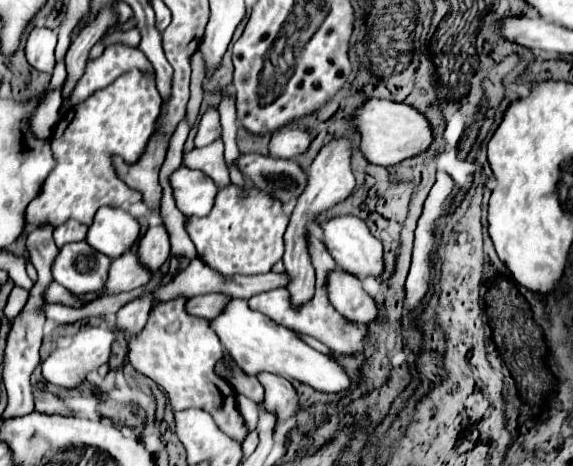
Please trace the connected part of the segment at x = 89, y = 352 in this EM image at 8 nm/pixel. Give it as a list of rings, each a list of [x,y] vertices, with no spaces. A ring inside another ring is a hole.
[[[82,324],[79,332],[75,334],[73,342],[71,342],[67,348],[57,348],[55,352],[49,354],[49,358],[45,360],[45,362],[49,362],[49,364],[45,364],[45,366],[41,364],[41,368],[43,368],[43,378],[45,378],[49,384],[55,384],[55,386],[61,386],[61,388],[67,388],[67,390],[79,388],[93,370],[97,370],[101,364],[107,362],[109,350],[111,350],[111,344],[113,344],[113,332],[107,330],[107,328],[84,327]]]

